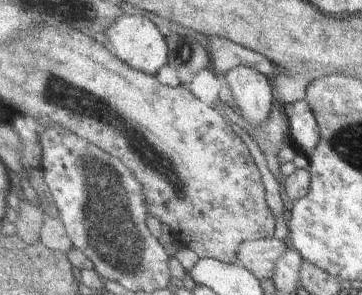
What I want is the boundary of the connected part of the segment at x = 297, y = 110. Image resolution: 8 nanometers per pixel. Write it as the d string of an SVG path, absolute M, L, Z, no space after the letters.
M306 99L292 104L293 114L289 118L289 139L300 149L302 154L310 159L319 146L321 129Z

